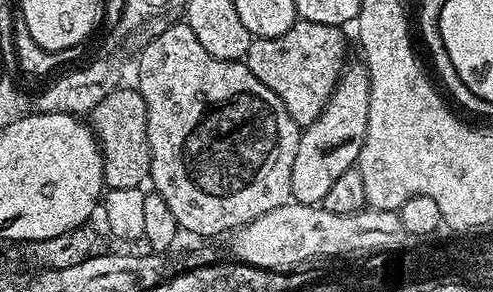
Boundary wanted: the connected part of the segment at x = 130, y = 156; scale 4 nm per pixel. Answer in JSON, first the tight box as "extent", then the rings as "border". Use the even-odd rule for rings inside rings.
{"extent":[88,87,150,189],"border":[[[119,87],[88,114],[88,124],[102,150],[102,180],[106,189],[142,189],[150,179],[148,111],[137,88]]]}

